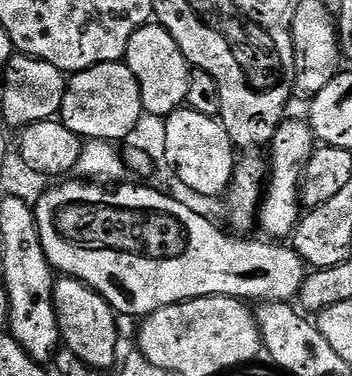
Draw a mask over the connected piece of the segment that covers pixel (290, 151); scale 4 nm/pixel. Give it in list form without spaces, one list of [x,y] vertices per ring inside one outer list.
[[[286,118],[277,127],[271,145],[273,157],[270,155],[267,160],[267,183],[259,213],[259,228],[260,231],[266,232],[266,234],[264,233],[266,237],[292,237],[293,230],[303,215],[301,175],[311,158],[314,147],[315,137],[313,131],[310,130],[308,123],[304,119],[292,120],[292,118]]]

